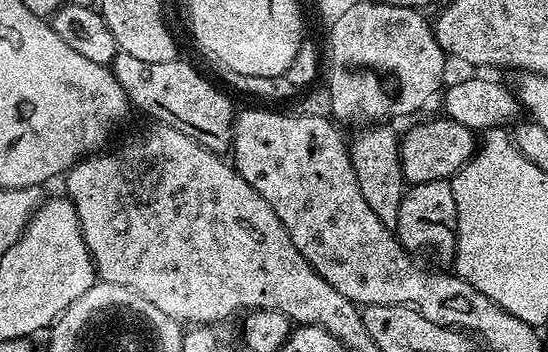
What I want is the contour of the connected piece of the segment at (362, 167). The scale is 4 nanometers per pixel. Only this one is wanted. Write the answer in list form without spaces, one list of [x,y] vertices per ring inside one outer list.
[[[374,122],[360,128],[358,135],[348,144],[349,160],[355,169],[355,177],[359,181],[359,193],[363,193],[363,201],[371,205],[371,213],[383,221],[387,228],[396,228],[402,220],[399,213],[401,198],[405,195],[407,184],[401,172],[401,140],[399,131],[389,127],[388,122]]]

